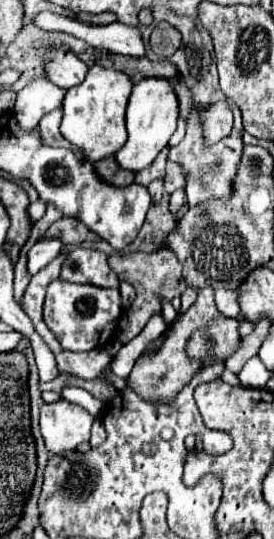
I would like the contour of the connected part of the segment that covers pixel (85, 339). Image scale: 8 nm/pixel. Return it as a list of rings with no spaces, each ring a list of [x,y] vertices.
[[[55,280],[47,288],[47,298],[43,304],[43,320],[47,328],[55,334],[59,344],[71,352],[85,352],[109,342],[115,334],[117,318],[121,316],[121,296],[117,288],[99,288],[85,284],[71,284]]]

